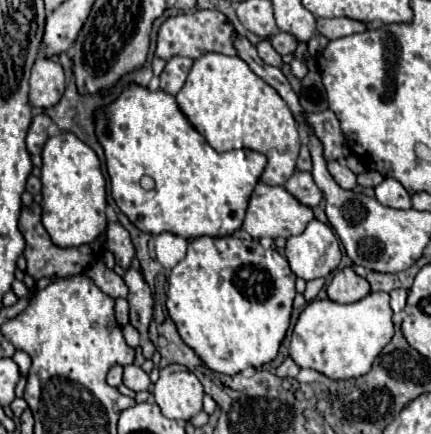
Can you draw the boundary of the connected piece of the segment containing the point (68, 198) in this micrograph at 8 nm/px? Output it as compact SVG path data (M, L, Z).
M60 133L46 141L42 151L42 223L52 237L52 241L60 247L78 247L84 243L92 243L98 235L106 231L106 181L100 171L100 161L86 143L82 143L74 133Z

